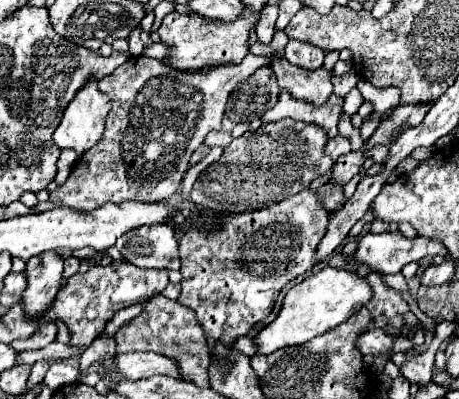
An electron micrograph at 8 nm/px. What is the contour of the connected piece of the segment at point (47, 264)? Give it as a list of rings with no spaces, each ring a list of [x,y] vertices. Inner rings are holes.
[[[42,252],[26,262],[28,286],[22,294],[22,304],[28,316],[42,314],[54,300],[62,282],[64,258],[58,252]]]

